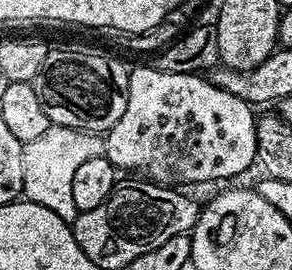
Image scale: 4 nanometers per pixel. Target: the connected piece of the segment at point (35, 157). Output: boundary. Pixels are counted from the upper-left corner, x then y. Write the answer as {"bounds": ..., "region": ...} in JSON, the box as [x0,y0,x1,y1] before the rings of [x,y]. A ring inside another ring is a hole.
{"bounds":[23,125,104,221],"region":[[[49,125],[46,133],[34,141],[24,144],[24,194],[23,198],[30,203],[37,203],[50,213],[58,213],[58,217],[69,221],[76,218],[78,212],[74,205],[72,181],[74,173],[90,157],[104,155],[103,134],[94,131],[79,131],[73,127]]]}

